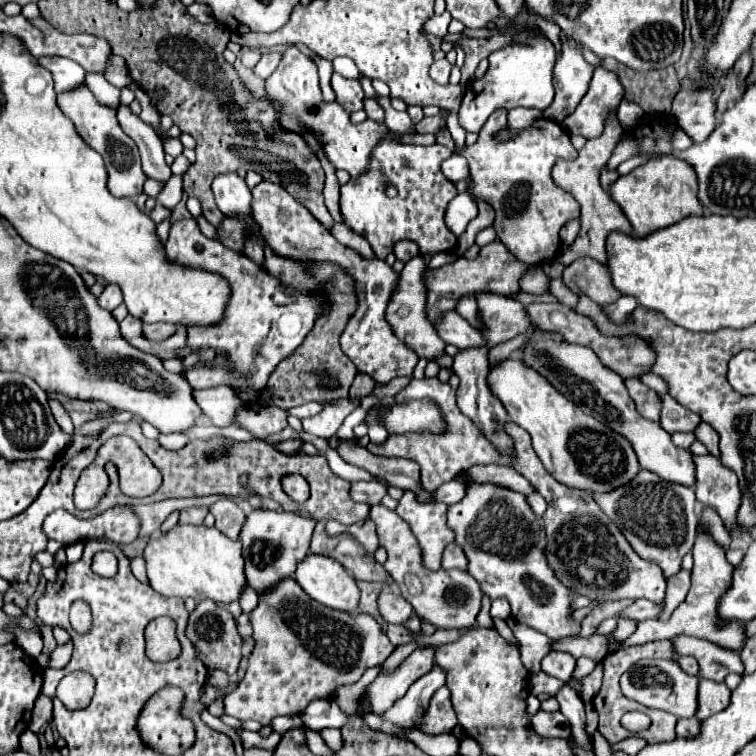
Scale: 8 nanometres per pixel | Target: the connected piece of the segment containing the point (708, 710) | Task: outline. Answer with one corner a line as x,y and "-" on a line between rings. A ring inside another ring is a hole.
700,680
700,688
698,688
698,714
696,718
708,718
712,714
722,712
728,704
730,704
730,690
726,688
726,684
718,684
712,680

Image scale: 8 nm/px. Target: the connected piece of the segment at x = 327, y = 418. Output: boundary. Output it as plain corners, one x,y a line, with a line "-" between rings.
324,404
324,410
320,414
316,414
314,418
302,420
302,426
304,426
304,432
308,432
308,434
320,436
320,438
332,438
332,436
336,436
344,418
346,418
346,412
342,408
334,408
334,406
326,408
326,404

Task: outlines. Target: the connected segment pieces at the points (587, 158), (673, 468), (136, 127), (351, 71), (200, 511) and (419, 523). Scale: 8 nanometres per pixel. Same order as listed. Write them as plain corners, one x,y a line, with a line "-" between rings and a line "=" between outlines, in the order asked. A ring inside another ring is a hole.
610,112
608,120
606,120
606,126
604,126
604,132
602,136
598,138
590,138
586,142
586,146
578,152
578,158
572,160
572,162
564,162
564,160
558,160
552,168
552,180
566,192
570,192
578,202
580,202
580,208
582,208
582,214
580,214
580,220
582,220
582,228
580,228
580,234
578,238
574,240
572,246
566,246
566,248
560,248
560,252
556,254
556,260
560,264
568,264
572,262
574,258
578,258
578,252
584,252
586,256
592,256
596,258
598,262
606,264
606,234
610,230
622,230
626,234
632,234
632,226
628,222
628,218
624,216
624,212
620,210
620,206
610,198
610,194
602,188
600,184
600,172
602,168
606,166
608,158
612,156
616,144
622,140
624,136
624,126
620,124
618,120
618,114
616,112
=
536,330
524,350
524,364
530,364
536,372
546,376
548,382
556,390
560,390
566,398
570,398
574,404
578,404
578,408
582,408
586,414
594,416
596,420
610,426
614,432
622,434
632,444
636,456
638,456
638,462
644,470
658,474
666,482
694,486
696,478
694,478
692,456
686,450
676,448
672,444
670,434
666,434
666,430
662,430
660,422
646,420
644,416
638,414
636,404
624,386
624,380
616,372
602,366
598,356
592,350
588,350
584,346
566,344
560,338
546,336
540,330
=
122,104
118,108
118,122
122,130
136,142
142,156
142,170
146,172
146,176
166,182
172,176
172,172
170,172
170,166
164,162
162,142
154,132
154,128
142,122
138,116
130,112
128,106
122,106
=
338,56
338,58
332,60
332,64
334,64
334,70
338,74
344,74
346,78
360,78
360,72
358,72
354,60
350,60
346,56
=
188,508
188,510
182,510
178,524
194,524
194,526
198,526
198,524
202,524
206,514
208,514
208,508
=
404,490
404,496
400,498
400,504
396,508
396,514
410,526
412,534
416,536
420,550
422,550
422,564
428,570
438,570
442,562
442,550
448,542
454,542
454,532
446,526
446,504
420,504
416,502
416,496
410,490

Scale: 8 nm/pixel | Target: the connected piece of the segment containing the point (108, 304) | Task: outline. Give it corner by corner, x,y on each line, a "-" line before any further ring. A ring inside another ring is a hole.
108,284
98,296
98,304
106,310
114,310
118,304
122,304
122,290
118,288
118,284

